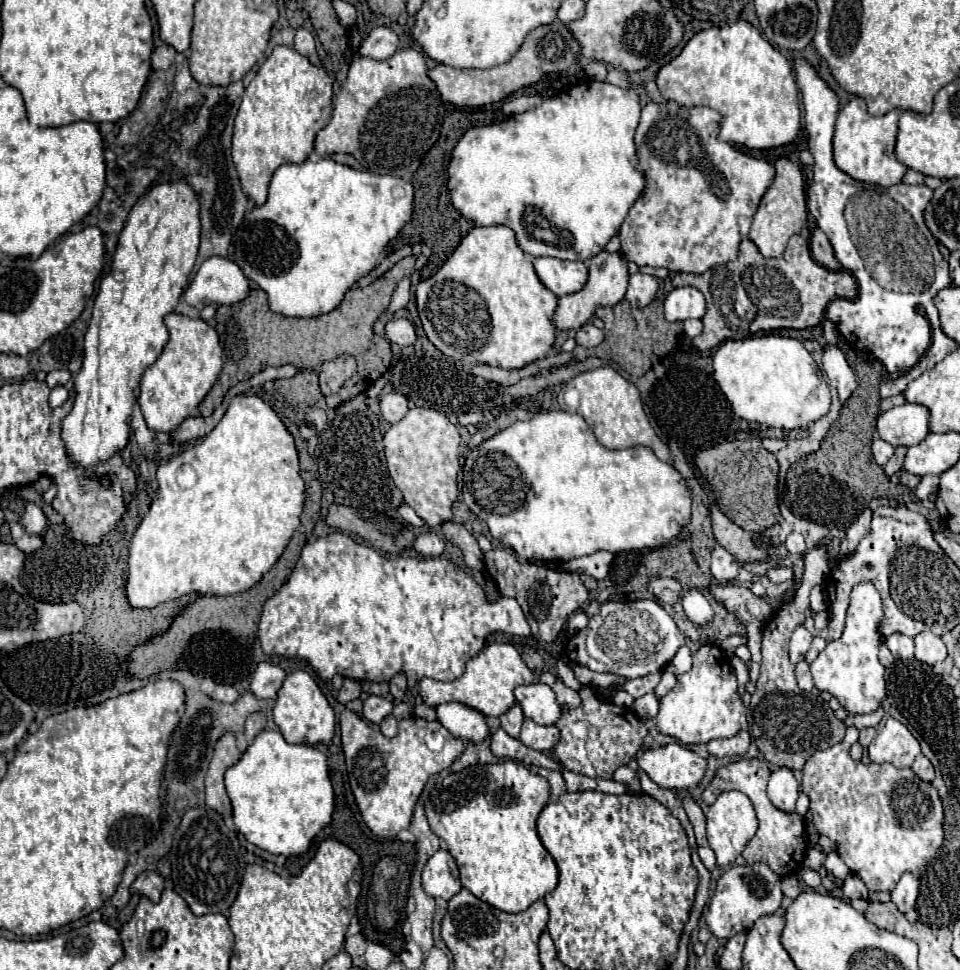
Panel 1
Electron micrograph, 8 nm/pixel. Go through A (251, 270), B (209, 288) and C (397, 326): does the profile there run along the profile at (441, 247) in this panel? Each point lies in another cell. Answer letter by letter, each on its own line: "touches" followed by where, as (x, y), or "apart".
A: touches (412, 211)
B: apart
C: apart

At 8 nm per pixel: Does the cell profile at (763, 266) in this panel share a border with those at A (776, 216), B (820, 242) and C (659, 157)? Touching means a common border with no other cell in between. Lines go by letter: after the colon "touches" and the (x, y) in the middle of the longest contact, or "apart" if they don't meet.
A: touches (770, 257)
B: touches (821, 263)
C: touches (715, 265)

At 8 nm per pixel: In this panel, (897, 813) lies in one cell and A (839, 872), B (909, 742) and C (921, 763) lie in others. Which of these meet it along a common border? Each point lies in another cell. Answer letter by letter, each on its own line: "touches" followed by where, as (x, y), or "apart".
A: touches (843, 861)
B: touches (891, 764)
C: touches (918, 776)

